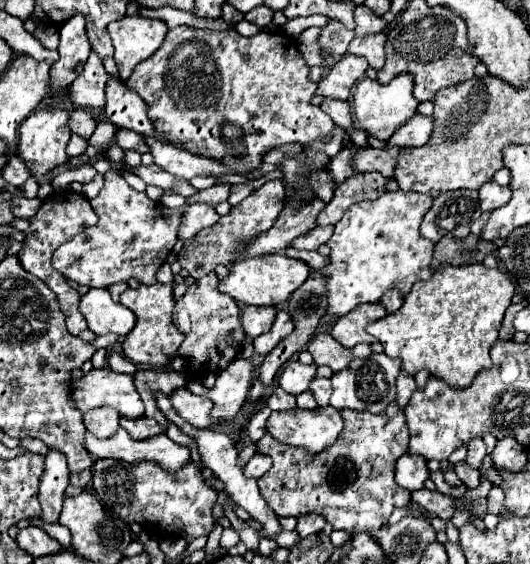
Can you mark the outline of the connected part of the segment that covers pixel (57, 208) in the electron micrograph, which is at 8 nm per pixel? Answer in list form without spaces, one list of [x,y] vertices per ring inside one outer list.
[[[69,192],[67,196],[67,204],[43,204],[39,208],[39,212],[31,218],[31,226],[27,230],[27,240],[25,240],[25,248],[19,252],[19,260],[21,260],[21,266],[31,272],[33,276],[41,278],[55,294],[57,294],[57,302],[59,302],[59,308],[61,312],[67,316],[65,318],[65,324],[67,324],[67,330],[73,334],[73,336],[79,336],[85,328],[87,328],[87,322],[85,318],[81,316],[79,312],[79,294],[77,290],[73,290],[69,284],[67,284],[67,278],[61,276],[53,266],[51,266],[51,256],[53,252],[67,240],[71,240],[75,234],[83,232],[85,228],[97,224],[97,214],[93,212],[91,204],[87,202],[87,198],[83,198],[81,194],[75,194],[75,192]]]

